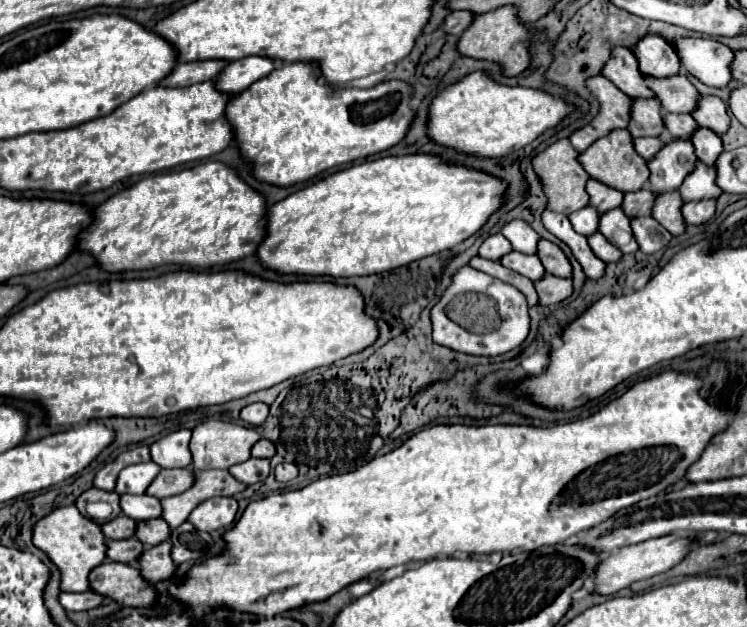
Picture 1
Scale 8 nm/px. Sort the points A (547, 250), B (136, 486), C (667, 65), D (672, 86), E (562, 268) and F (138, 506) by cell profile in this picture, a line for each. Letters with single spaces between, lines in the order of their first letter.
A E
B
C
D
F

